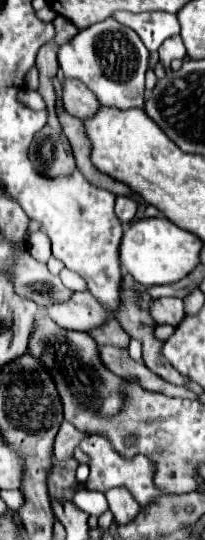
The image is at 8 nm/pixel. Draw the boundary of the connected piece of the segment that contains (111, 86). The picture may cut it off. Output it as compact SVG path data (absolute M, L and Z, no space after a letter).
M115 18L97 22L85 30L79 30L73 40L59 46L57 60L65 78L81 80L89 90L95 92L103 106L113 106L119 110L143 108L145 72L147 72L149 52L131 28L119 24Z

